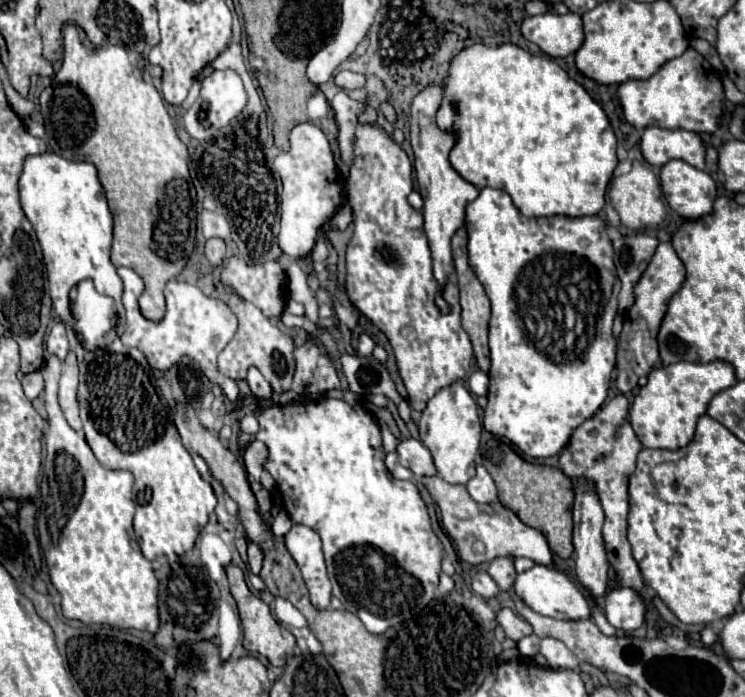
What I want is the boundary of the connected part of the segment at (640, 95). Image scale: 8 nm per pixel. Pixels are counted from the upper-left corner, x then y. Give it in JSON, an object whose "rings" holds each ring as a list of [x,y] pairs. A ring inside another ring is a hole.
{"rings":[[[688,48],[682,56],[666,62],[648,80],[628,80],[618,88],[626,120],[636,128],[684,128],[698,134],[712,134],[724,114],[724,88],[718,72],[708,66],[704,56]]]}

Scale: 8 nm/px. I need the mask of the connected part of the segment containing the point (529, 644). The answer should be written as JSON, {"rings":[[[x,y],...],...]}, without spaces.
{"rings":[[[528,636],[528,638],[522,638],[518,642],[518,650],[524,654],[524,656],[534,656],[538,652],[538,638],[536,636]]]}

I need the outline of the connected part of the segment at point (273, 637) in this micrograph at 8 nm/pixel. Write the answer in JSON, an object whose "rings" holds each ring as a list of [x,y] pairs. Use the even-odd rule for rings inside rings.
{"rings":[[[234,564],[226,566],[226,574],[228,574],[228,580],[230,580],[230,592],[232,592],[232,596],[234,596],[236,604],[238,604],[240,618],[242,618],[242,626],[244,626],[244,648],[246,648],[248,652],[252,652],[252,654],[262,654],[262,656],[266,656],[272,666],[284,666],[286,660],[288,660],[288,658],[292,656],[292,652],[294,652],[296,638],[294,638],[284,626],[280,626],[280,624],[272,618],[268,604],[264,604],[258,596],[254,596],[254,594],[248,590],[248,586],[246,586],[246,582],[244,582],[244,572],[242,572],[238,566],[234,566]]]}

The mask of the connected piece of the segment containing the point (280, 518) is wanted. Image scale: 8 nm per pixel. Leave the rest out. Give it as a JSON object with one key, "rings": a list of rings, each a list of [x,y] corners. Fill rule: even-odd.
{"rings":[[[282,510],[282,512],[274,518],[272,532],[274,532],[276,536],[282,536],[282,534],[286,534],[290,528],[292,528],[292,520],[290,520],[290,518],[288,518],[288,514]]]}

